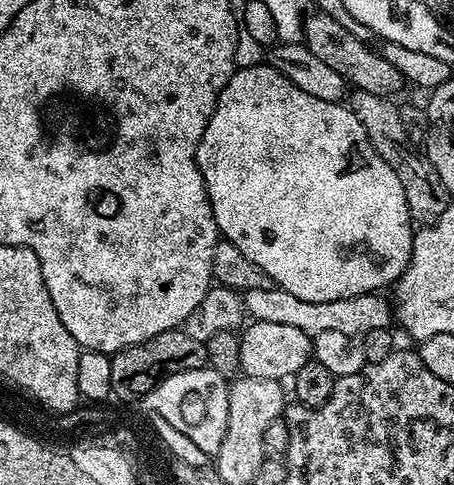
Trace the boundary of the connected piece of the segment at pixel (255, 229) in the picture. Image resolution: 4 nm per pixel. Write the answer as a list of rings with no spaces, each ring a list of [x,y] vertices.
[[[266,63],[244,65],[236,68],[235,74],[225,83],[215,104],[213,115],[205,127],[199,140],[195,162],[203,176],[203,182],[209,195],[209,203],[213,207],[213,219],[217,223],[222,240],[233,243],[249,263],[257,263],[265,275],[278,288],[289,291],[289,295],[297,295],[297,299],[305,299],[309,303],[333,303],[333,299],[349,299],[366,293],[379,293],[383,288],[394,286],[403,276],[405,267],[411,258],[413,247],[413,218],[405,203],[405,189],[401,187],[401,179],[397,179],[397,171],[377,155],[365,127],[361,127],[361,119],[346,104],[338,101],[317,99],[301,91],[285,75]]]

